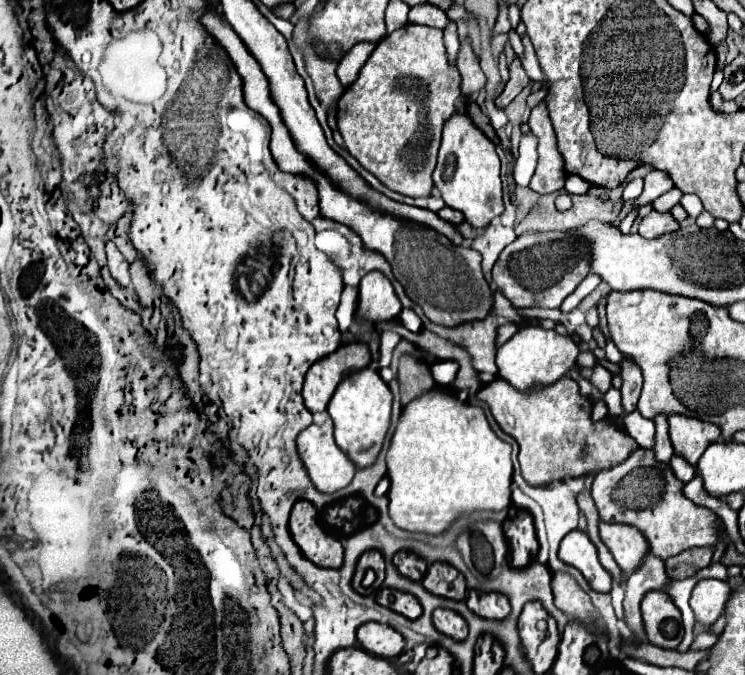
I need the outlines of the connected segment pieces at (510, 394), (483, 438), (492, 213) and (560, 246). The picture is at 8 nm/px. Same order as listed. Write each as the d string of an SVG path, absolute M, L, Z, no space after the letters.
M563 376L551 386L533 390L533 394L521 394L505 380L495 378L477 392L477 398L489 406L501 430L517 440L521 474L531 486L545 486L557 480L557 472L569 472L569 478L579 478L611 468L637 448L633 438L609 420L593 424L593 404L579 394L577 382L569 376Z
M435 388L425 396L413 400L401 414L399 426L391 438L387 452L387 476L389 476L389 516L393 524L407 532L421 532L437 536L451 528L459 518L469 516L475 510L499 512L511 504L511 446L495 436L489 428L485 412L461 404L453 392Z
M453 114L453 118L443 128L443 140L439 148L437 168L433 172L433 182L437 182L435 186L441 192L443 202L453 210L463 212L465 220L473 228L489 226L505 210L495 144L485 138L485 134L465 114Z
M577 230L525 232L499 254L493 266L497 288L511 300L515 308L559 308L587 274L589 244L577 236Z

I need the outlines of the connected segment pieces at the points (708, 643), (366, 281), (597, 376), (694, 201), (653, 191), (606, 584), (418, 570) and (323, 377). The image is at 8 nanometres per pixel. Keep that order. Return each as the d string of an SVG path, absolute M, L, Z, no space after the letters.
M699 634L699 636L693 640L691 648L693 648L693 650L705 650L705 648L711 648L717 640L719 640L717 634Z
M369 272L359 284L357 318L363 322L395 320L401 312L401 302L395 296L391 282L381 272Z
M595 366L593 368L593 376L591 376L591 384L599 390L599 392L607 392L611 388L611 372L603 366Z
M683 194L683 198L679 200L679 204L685 208L685 212L687 212L689 218L697 218L703 212L701 200L697 196L693 196L693 194Z
M651 170L647 176L645 176L645 188L643 188L643 194L639 198L635 198L633 202L625 202L619 216L611 222L613 226L619 226L621 220L633 210L633 208L639 208L643 204L649 204L653 202L657 196L661 196L665 190L671 190L673 188L673 180L665 174L665 172L659 172L659 170Z
M581 530L569 532L559 546L559 560L577 568L585 578L593 578L591 588L595 592L609 592L613 586L611 574L599 564L597 548L589 540L589 536Z
M397 552L393 556L393 566L397 568L397 572L409 580L423 580L425 572L427 572L427 562L419 556L415 556L413 552Z
M345 344L337 352L317 360L303 382L303 400L311 414L323 412L337 388L337 384L351 372L369 366L371 354L365 344Z

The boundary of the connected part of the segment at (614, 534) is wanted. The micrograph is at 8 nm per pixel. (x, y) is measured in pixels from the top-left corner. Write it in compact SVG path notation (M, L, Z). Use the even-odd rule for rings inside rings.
M599 522L599 536L625 574L631 574L649 550L645 536L629 524Z

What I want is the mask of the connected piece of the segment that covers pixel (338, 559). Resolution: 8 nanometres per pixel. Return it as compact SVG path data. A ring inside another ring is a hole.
M299 500L293 506L289 518L289 532L303 556L309 556L313 564L321 568L339 568L343 564L341 542L321 528L317 520L317 510L311 502Z

